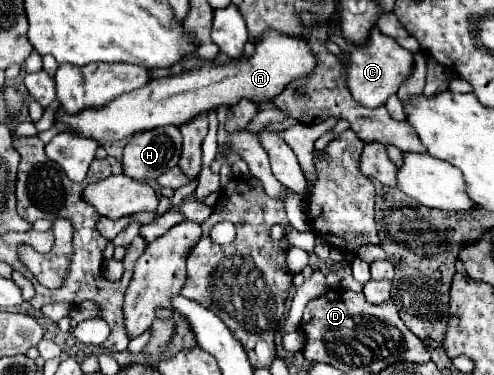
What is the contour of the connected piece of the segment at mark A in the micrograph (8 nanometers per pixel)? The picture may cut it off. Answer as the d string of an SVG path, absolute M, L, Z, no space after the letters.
M266 31L258 45L256 51L250 59L242 57L240 61L216 65L216 63L206 63L198 69L186 69L186 71L176 71L166 77L152 79L146 87L124 93L122 97L116 97L102 109L86 109L78 115L64 115L60 113L56 121L68 123L72 131L92 137L98 143L108 143L108 141L118 141L128 135L156 129L162 125L180 125L190 121L202 111L216 109L220 105L234 105L242 97L250 101L270 101L274 95L278 95L292 79L300 75L308 75L314 67L314 55L302 41L302 37L290 37L278 31Z

